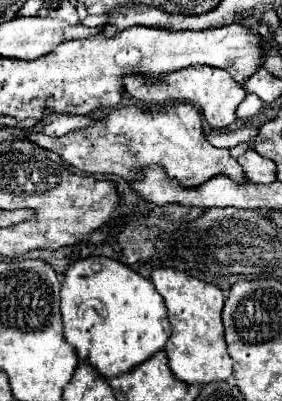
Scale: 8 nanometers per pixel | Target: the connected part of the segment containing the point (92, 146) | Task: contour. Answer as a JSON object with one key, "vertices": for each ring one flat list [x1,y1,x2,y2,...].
{"vertices":[[193,104,157,106,155,110,141,106,111,108,109,114,99,118,93,126,53,138,45,134,27,134,29,142,57,152,67,164,87,174,115,174,123,180,137,180,137,170,149,164,161,164,165,172,179,184,191,188,207,182,217,174,227,174,231,180,241,182,241,166,231,158,229,150,211,146,201,128,201,116]]}

